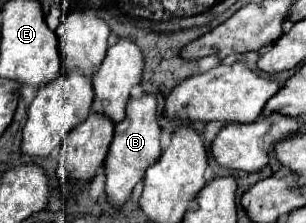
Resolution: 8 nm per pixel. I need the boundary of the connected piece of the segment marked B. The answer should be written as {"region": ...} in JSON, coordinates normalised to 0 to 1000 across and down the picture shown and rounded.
{"region":[[[464,417],[458,435],[431,435],[412,462],[412,525],[379,552],[373,578],[373,623],[359,641],[353,668],[353,704],[346,704],[346,865],[359,883],[366,910],[399,919],[438,830],[451,812],[464,812],[477,749],[490,749],[516,695],[529,686],[523,659],[523,561],[516,561],[516,489],[510,489],[510,435],[503,417]]]}

